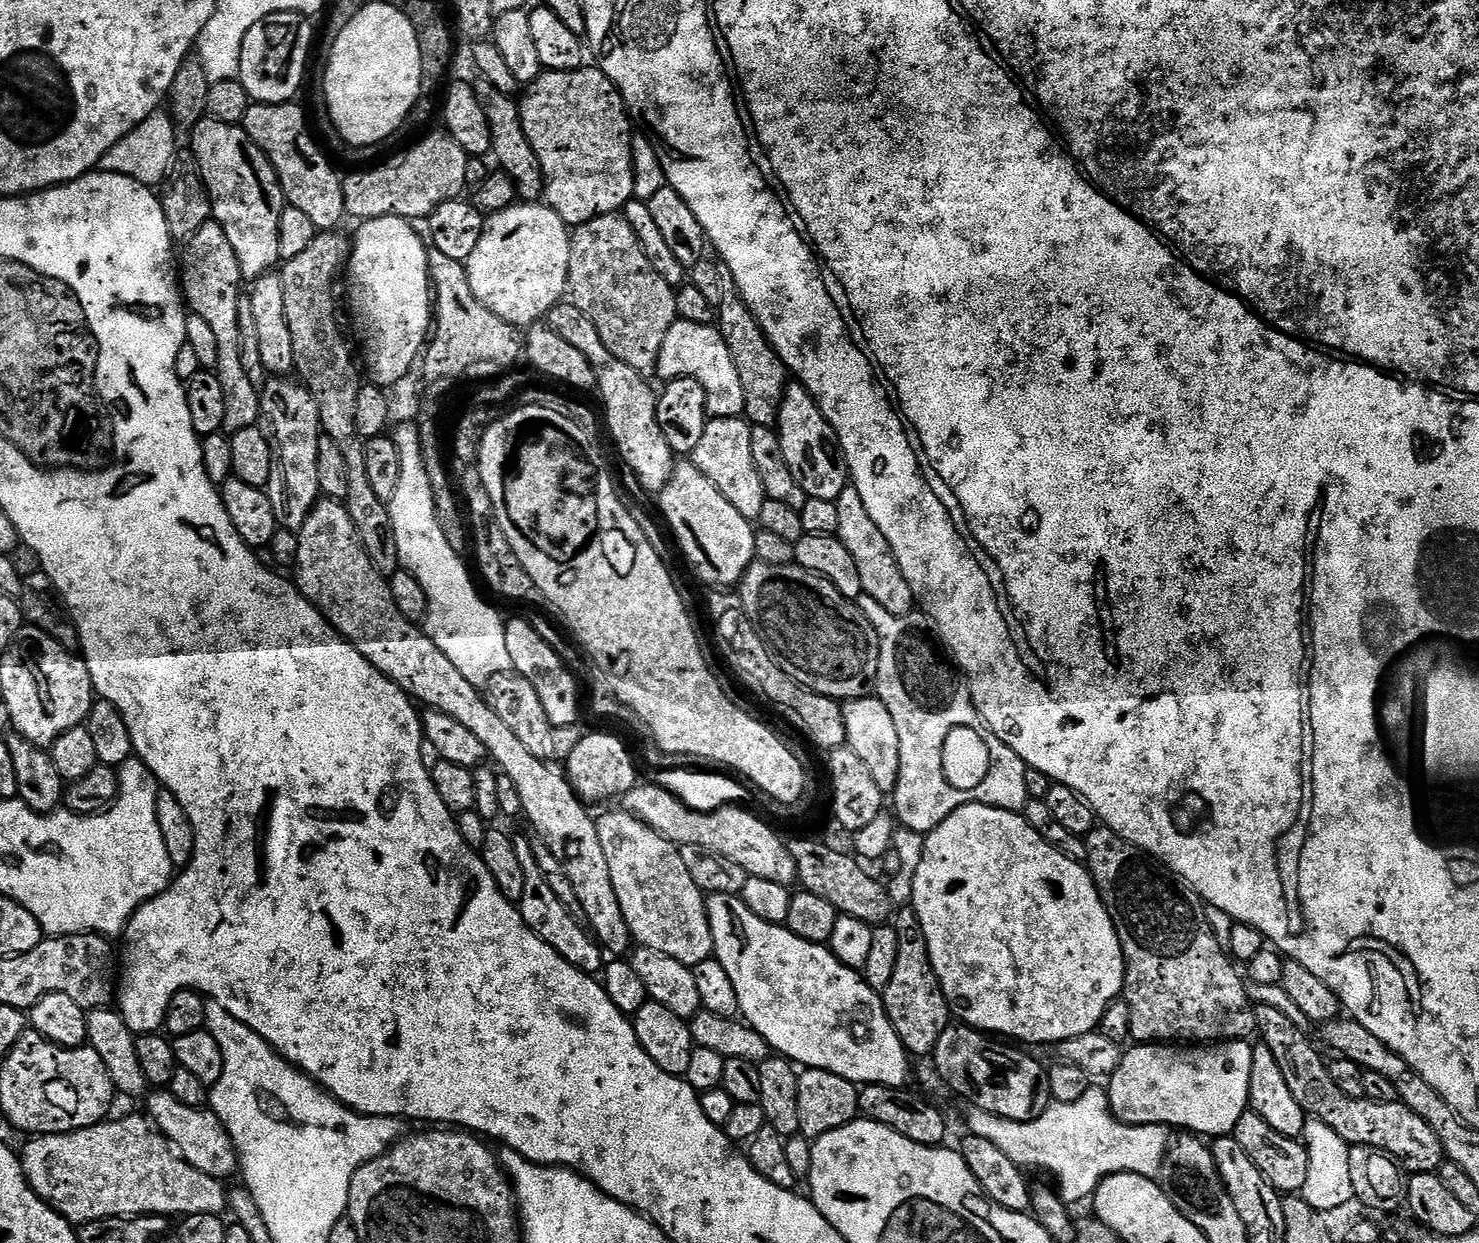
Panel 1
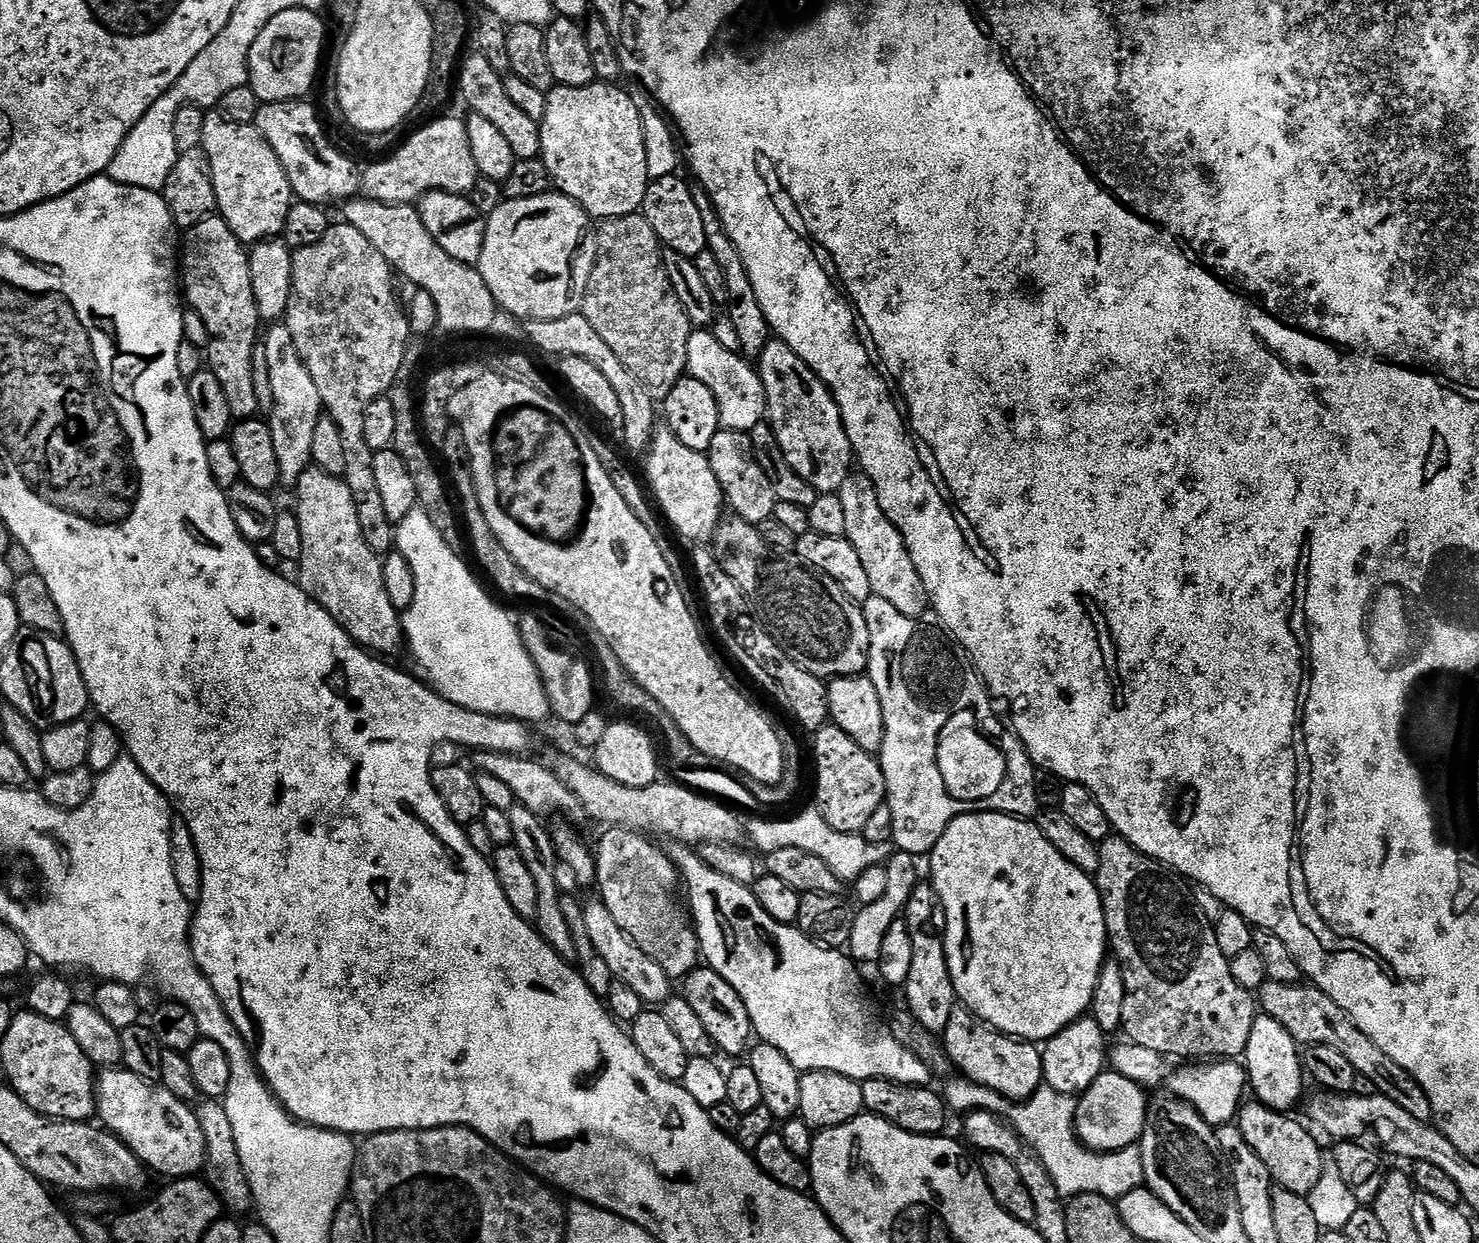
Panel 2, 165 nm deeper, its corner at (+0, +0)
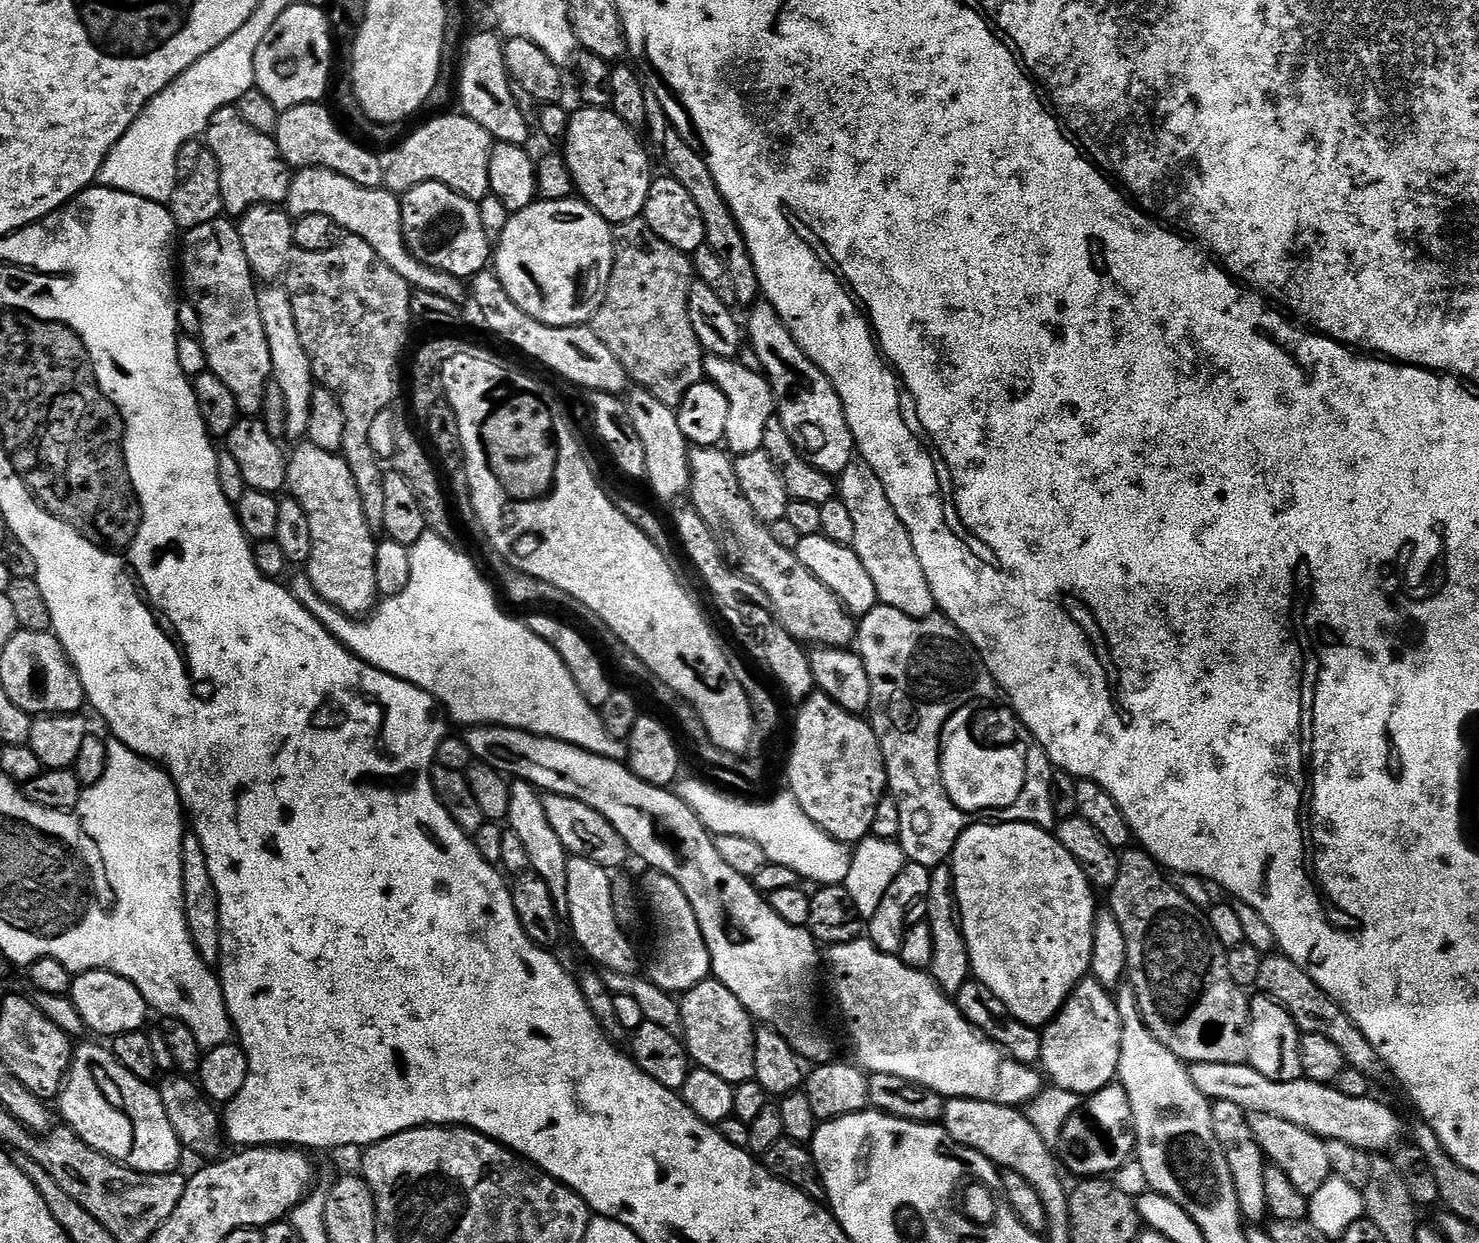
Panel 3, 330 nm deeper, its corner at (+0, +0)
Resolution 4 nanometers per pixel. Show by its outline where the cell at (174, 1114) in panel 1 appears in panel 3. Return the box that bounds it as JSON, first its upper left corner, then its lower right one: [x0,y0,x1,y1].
[58,1044,182,1174]

